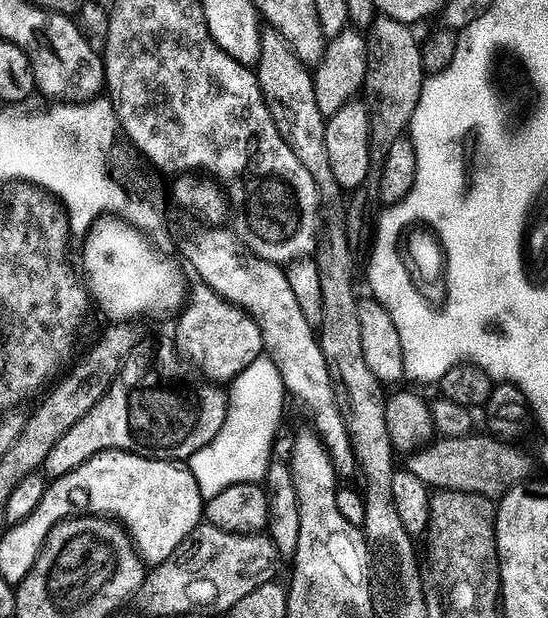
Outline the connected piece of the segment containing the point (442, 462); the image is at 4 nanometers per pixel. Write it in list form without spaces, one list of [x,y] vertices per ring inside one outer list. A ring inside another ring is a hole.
[[[472,435],[465,439],[436,440],[410,458],[409,468],[432,491],[469,492],[501,499],[510,489],[524,484],[531,473],[527,457],[519,449],[501,445],[491,437]]]

